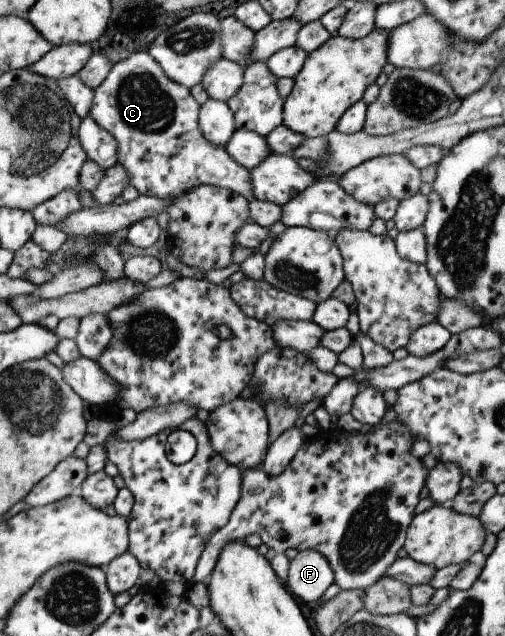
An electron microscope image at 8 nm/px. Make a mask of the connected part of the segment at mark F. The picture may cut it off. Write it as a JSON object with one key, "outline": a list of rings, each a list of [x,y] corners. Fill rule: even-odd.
{"outline":[[[297,551],[289,561],[286,580],[283,582],[294,598],[303,602],[315,602],[331,583],[334,574],[327,559],[319,551]]]}

